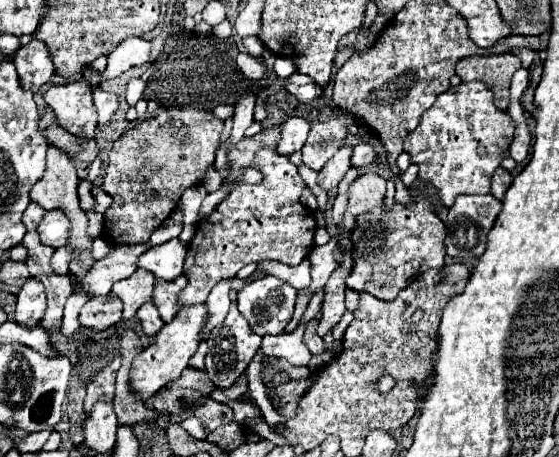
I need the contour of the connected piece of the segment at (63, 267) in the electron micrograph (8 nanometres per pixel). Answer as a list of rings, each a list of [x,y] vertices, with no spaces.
[[[61,247],[55,249],[55,255],[51,259],[51,267],[55,269],[57,275],[69,275],[69,263],[73,257],[77,257],[77,249],[75,247]]]

